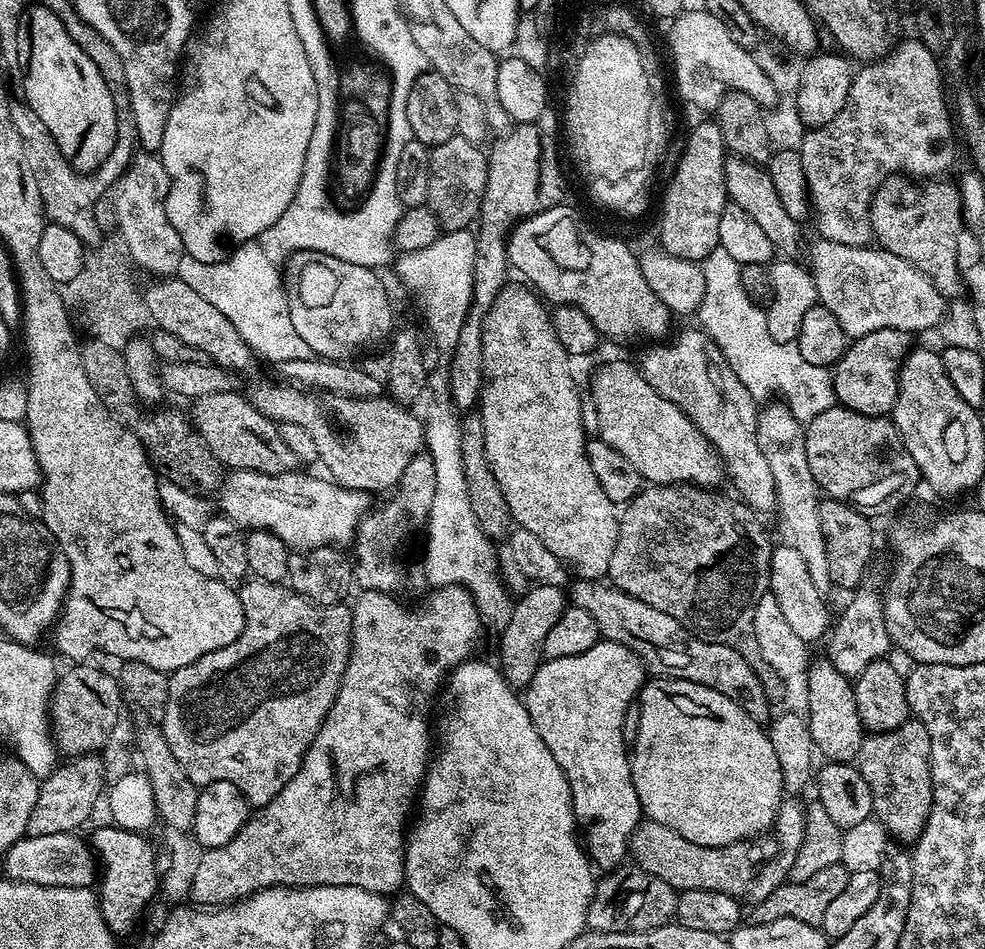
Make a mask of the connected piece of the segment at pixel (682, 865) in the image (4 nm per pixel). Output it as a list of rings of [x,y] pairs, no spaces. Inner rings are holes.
[[[647,818],[628,840],[628,850],[635,867],[662,878],[677,893],[686,890],[718,890],[722,894],[739,897],[767,860],[774,858],[780,849],[775,835],[765,834],[747,840],[739,840],[730,846],[698,846],[698,842],[686,842],[682,834],[674,834],[670,826],[662,826]]]

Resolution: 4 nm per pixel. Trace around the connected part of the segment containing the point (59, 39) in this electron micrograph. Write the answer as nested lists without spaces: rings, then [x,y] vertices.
[[[36,2],[22,17],[15,63],[20,64],[20,72],[24,75],[22,100],[34,110],[34,114],[42,118],[58,150],[72,164],[74,170],[81,174],[91,174],[107,158],[110,150],[114,150],[118,106],[112,97],[112,89],[106,86],[104,76],[98,70],[95,59],[89,53],[87,56],[84,48],[81,41],[70,38],[66,26],[62,26],[62,18],[58,18],[54,10],[44,8]]]

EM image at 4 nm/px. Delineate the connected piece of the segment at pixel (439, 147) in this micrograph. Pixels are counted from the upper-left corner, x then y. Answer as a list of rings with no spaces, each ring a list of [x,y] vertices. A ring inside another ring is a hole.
[[[451,136],[446,142],[441,144],[431,145],[428,154],[428,165],[430,166],[430,186],[428,187],[428,208],[437,216],[437,221],[443,229],[444,232],[459,232],[461,230],[467,229],[469,227],[468,223],[475,221],[480,214],[480,204],[484,200],[484,191],[486,190],[486,178],[488,177],[488,158],[485,149],[479,144],[474,142],[466,142],[466,138],[461,136]]]

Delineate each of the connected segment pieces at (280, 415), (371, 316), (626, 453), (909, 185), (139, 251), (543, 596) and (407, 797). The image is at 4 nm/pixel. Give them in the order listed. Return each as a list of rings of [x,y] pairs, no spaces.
[[[287,382],[280,384],[256,384],[250,391],[250,399],[254,407],[267,420],[276,421],[277,425],[297,424],[314,438],[316,445],[322,450],[332,444],[332,457],[328,460],[327,475],[335,483],[350,490],[387,493],[395,489],[402,478],[402,470],[410,466],[410,458],[414,458],[423,449],[424,421],[412,413],[411,407],[396,403],[387,395],[366,398],[365,400],[345,399],[340,408],[342,415],[348,419],[348,433],[336,436],[326,413],[320,409],[315,395],[305,389]]]
[[[295,252],[288,257],[283,278],[288,289],[290,322],[317,357],[344,362],[355,352],[389,339],[394,328],[392,304],[376,276],[373,269],[321,252]]]
[[[612,360],[592,376],[592,404],[600,423],[599,439],[604,440],[649,485],[694,484],[709,490],[725,483],[726,473],[720,456],[694,422],[674,402],[662,398],[641,374],[635,363]]]
[[[896,175],[881,184],[868,209],[875,243],[890,254],[898,254],[934,282],[946,298],[961,295],[960,231],[965,231],[964,211],[960,208],[960,189],[948,178],[917,182]]]
[[[137,159],[134,170],[125,172],[118,185],[118,192],[122,195],[136,196],[136,205],[128,204],[124,208],[124,229],[120,228],[118,235],[129,257],[136,264],[138,262],[146,271],[153,272],[153,277],[168,278],[176,273],[186,253],[182,246],[182,238],[178,238],[178,230],[170,226],[169,205],[164,205],[164,200],[160,197],[169,195],[170,177],[159,159],[144,159],[148,160]]]
[[[539,583],[529,587],[528,591],[513,603],[510,622],[506,622],[506,626],[499,629],[498,632],[498,636],[500,636],[498,667],[503,672],[505,680],[513,688],[523,689],[540,669],[540,665],[545,659],[546,634],[550,634],[551,627],[554,626],[554,622],[558,622],[565,607],[566,592],[563,587]]]
[[[451,584],[445,588],[433,587],[432,593],[424,600],[424,608],[407,608],[404,604],[399,604],[397,598],[391,592],[370,592],[367,590],[361,591],[360,597],[356,601],[351,601],[350,607],[352,610],[352,649],[350,650],[350,658],[346,666],[346,674],[342,674],[342,682],[338,694],[334,698],[334,706],[330,706],[328,717],[322,722],[322,726],[318,730],[318,734],[314,738],[314,742],[306,750],[302,766],[298,770],[298,774],[294,774],[294,778],[290,778],[290,782],[286,782],[286,786],[282,786],[282,790],[268,804],[261,804],[249,815],[248,820],[242,826],[242,830],[238,834],[234,834],[234,838],[230,842],[226,842],[226,846],[218,846],[217,848],[209,848],[201,854],[201,861],[198,862],[198,870],[195,871],[194,880],[191,889],[191,899],[200,906],[223,906],[231,904],[235,901],[242,900],[246,896],[253,896],[255,892],[260,892],[264,888],[313,888],[314,886],[358,886],[362,890],[370,890],[371,892],[379,892],[381,894],[396,894],[405,887],[404,883],[404,849],[406,847],[406,825],[409,823],[408,811],[413,811],[414,805],[417,803],[418,797],[422,791],[424,776],[428,773],[428,765],[430,763],[430,749],[434,744],[434,732],[428,729],[428,707],[432,704],[432,699],[436,696],[436,691],[441,691],[442,685],[447,681],[453,668],[459,664],[463,664],[465,660],[473,655],[472,652],[476,648],[476,643],[480,640],[480,628],[482,629],[482,621],[480,619],[480,611],[476,609],[474,598],[464,588],[459,588],[456,584]]]

